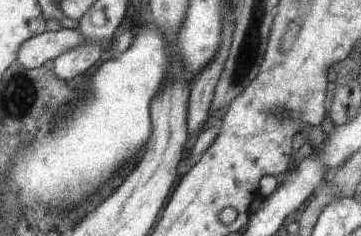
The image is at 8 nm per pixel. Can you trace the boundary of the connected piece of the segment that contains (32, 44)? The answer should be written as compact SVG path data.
M62 29L57 32L43 31L25 40L17 52L17 62L28 69L36 69L53 62L60 54L77 48L83 42L78 29Z

